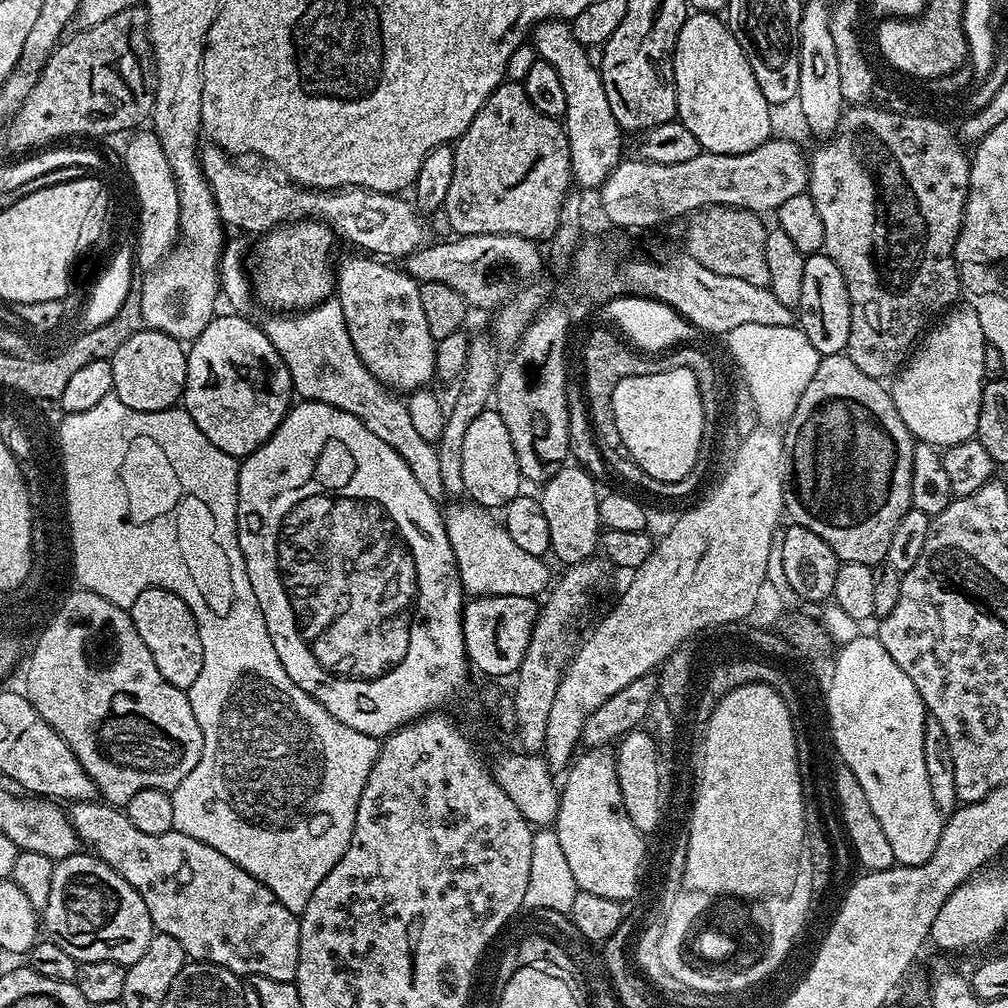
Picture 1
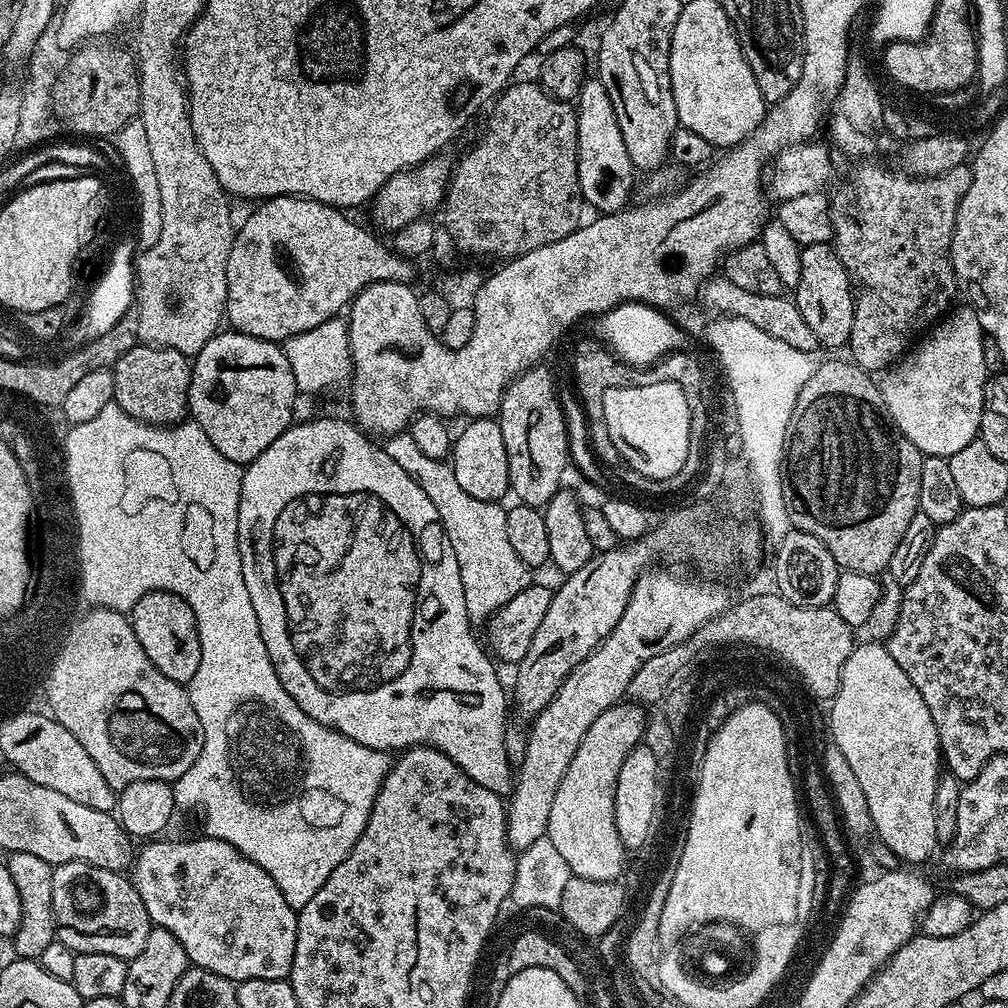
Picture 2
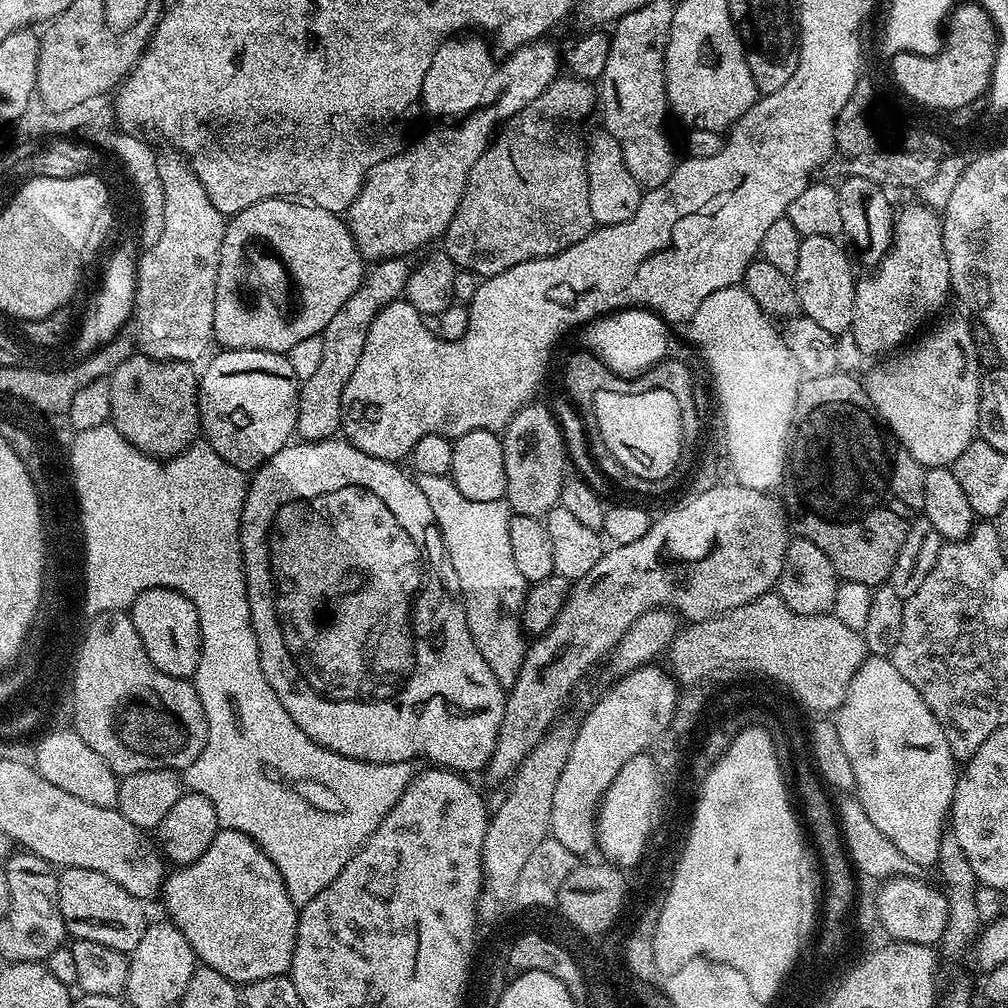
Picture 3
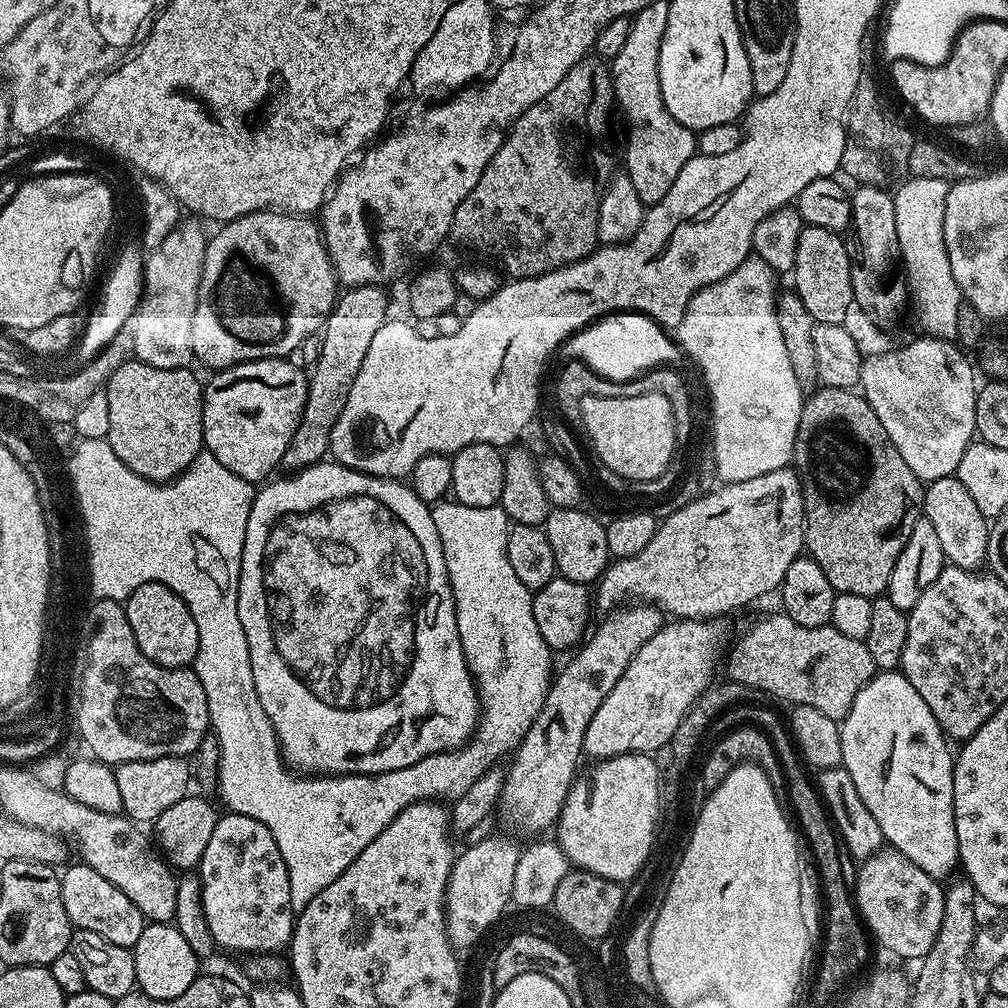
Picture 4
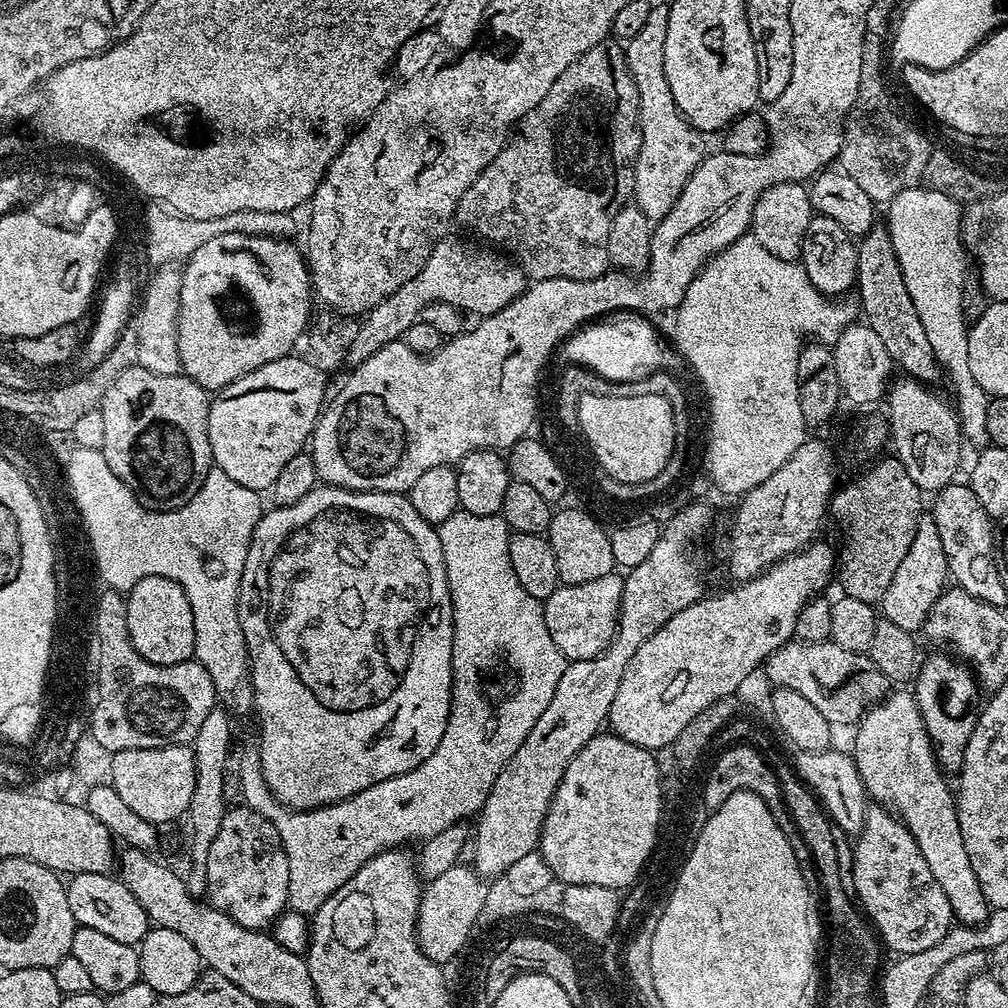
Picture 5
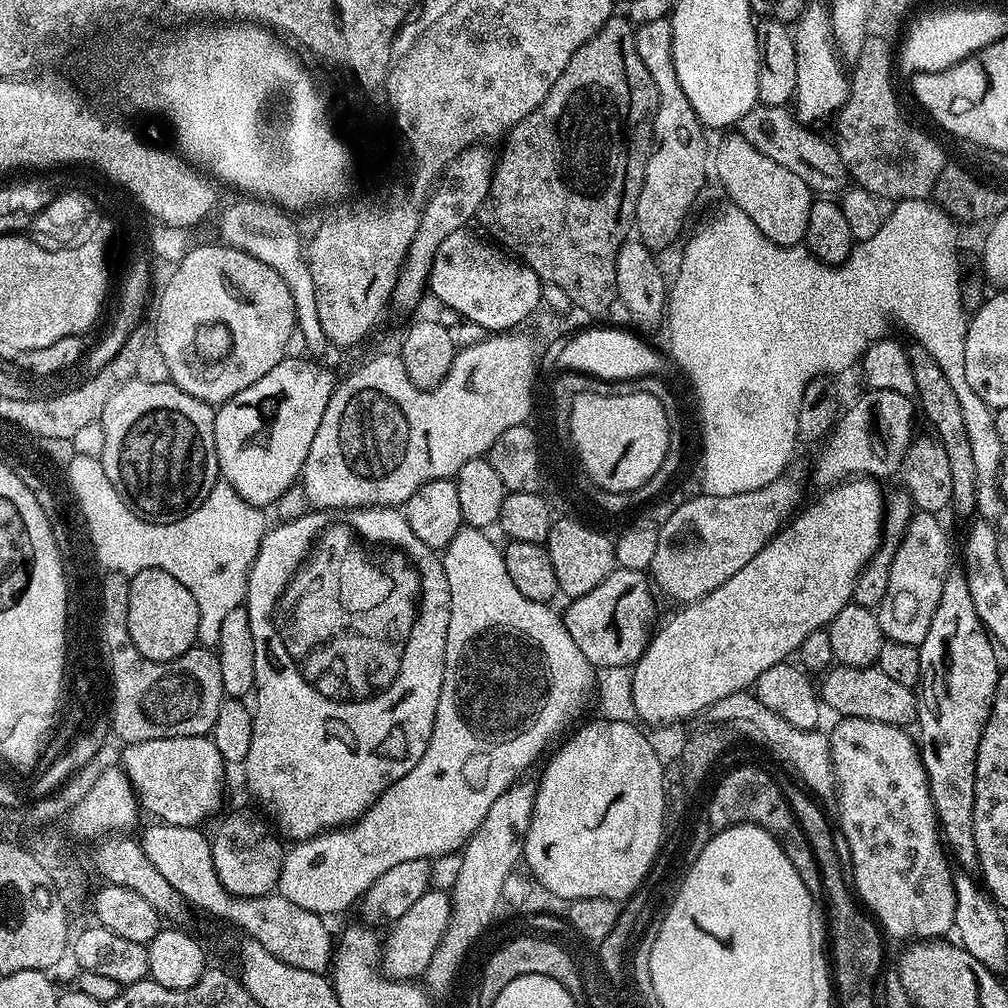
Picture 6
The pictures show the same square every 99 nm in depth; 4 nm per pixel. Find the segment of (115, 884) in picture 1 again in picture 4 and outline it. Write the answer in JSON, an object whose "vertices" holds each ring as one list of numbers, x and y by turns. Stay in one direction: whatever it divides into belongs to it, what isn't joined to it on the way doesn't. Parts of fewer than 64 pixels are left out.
{"vertices":[[83,862,75,863,69,863,60,876,62,906,66,906,68,921,76,928,94,930,94,934,102,934,106,942,114,942,123,948,135,948,146,923,138,906,134,906,134,902,130,902,130,898,126,898,126,894,118,890,118,886,106,882,106,878,98,874,98,870]]}

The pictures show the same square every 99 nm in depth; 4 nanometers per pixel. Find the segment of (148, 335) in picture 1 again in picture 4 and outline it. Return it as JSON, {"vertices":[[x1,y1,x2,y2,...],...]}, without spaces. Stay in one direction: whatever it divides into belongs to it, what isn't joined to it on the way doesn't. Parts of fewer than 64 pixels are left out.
{"vertices":[[133,358,110,374,107,441,134,474,157,482,175,480,204,448,204,389,192,371,191,367,159,368]]}

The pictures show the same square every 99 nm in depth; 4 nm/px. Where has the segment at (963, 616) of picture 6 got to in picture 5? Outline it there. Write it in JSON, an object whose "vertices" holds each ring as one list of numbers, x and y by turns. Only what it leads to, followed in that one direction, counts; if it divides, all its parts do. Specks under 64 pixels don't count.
{"vertices":[[947,655,932,656,925,664,923,661,919,665,914,677,914,695,941,772,958,774,966,758,966,744,970,742,970,734,974,734,978,715,976,699,982,693,982,688,976,673,963,659]]}

